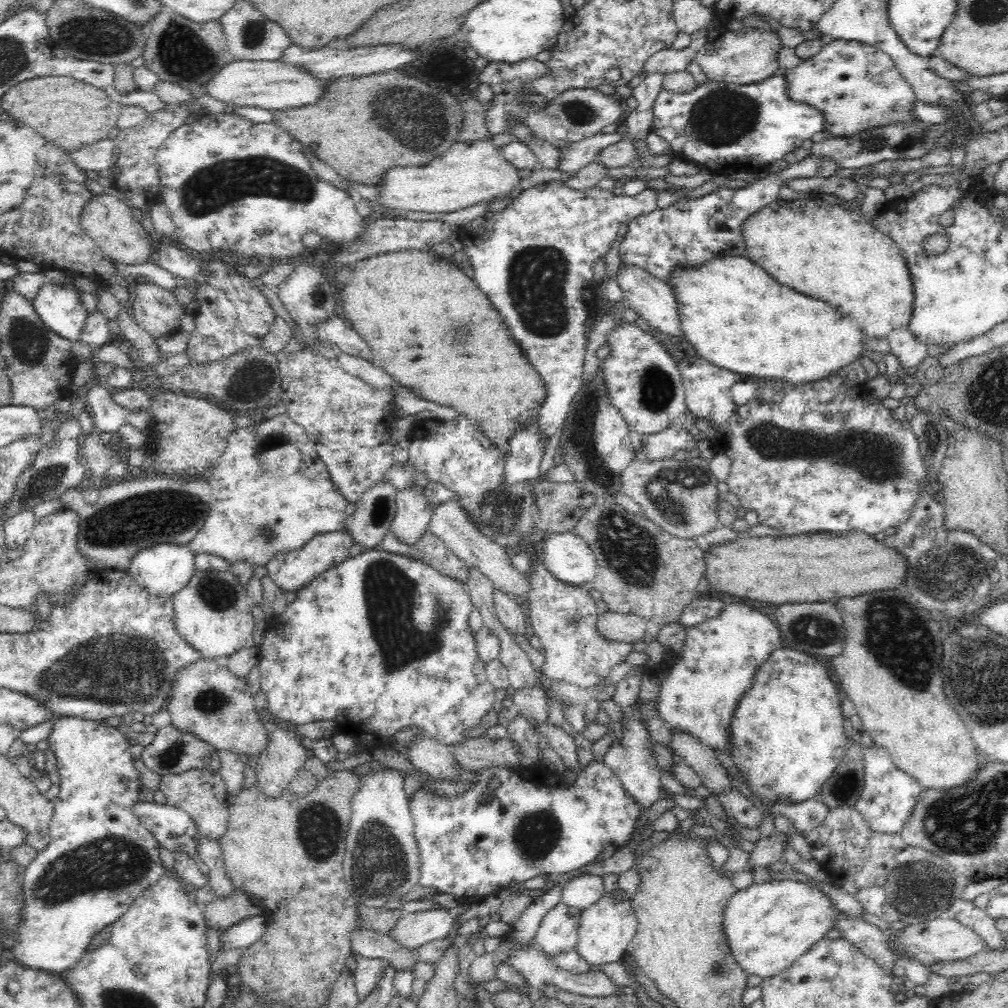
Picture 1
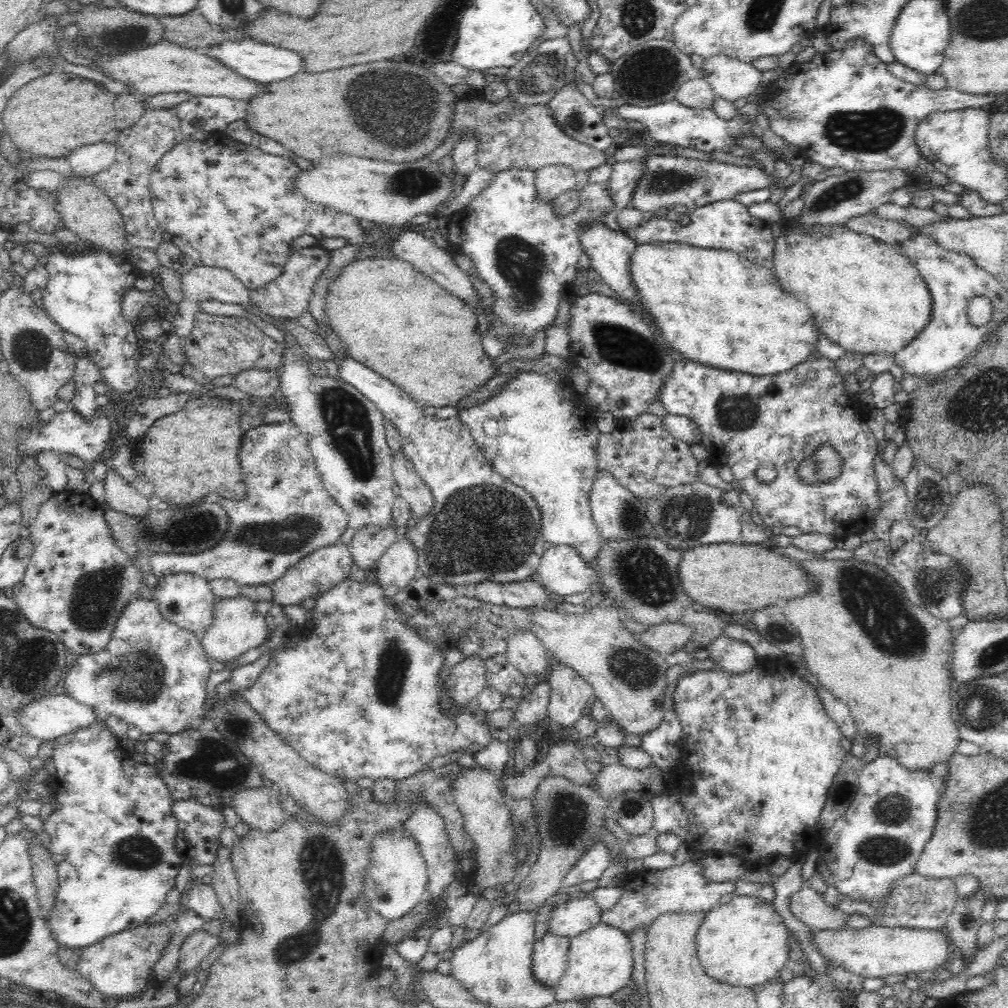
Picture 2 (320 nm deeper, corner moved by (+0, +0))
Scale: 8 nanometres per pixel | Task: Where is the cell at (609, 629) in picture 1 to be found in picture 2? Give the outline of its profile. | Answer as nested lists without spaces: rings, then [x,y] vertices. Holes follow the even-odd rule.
[[[664,623],[651,625],[644,633],[639,634],[639,639],[644,646],[654,649],[661,655],[667,656],[682,650],[688,641],[693,640],[695,629],[680,623]]]

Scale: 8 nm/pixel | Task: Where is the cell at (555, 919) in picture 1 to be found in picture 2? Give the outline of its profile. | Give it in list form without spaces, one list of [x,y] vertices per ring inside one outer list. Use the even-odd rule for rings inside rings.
[[[546,933],[533,944],[532,977],[550,989],[556,988],[567,966],[569,940]]]

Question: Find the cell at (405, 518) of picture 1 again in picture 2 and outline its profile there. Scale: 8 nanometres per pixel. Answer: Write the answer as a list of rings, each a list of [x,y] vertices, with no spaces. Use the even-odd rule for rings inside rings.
[[[398,537],[382,554],[376,568],[370,574],[382,589],[403,589],[419,576],[416,549],[404,537]]]

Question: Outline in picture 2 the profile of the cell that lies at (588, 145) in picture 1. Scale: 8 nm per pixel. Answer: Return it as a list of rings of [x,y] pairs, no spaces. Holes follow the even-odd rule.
[[[548,165],[534,170],[537,202],[553,204],[564,192],[575,189],[576,177],[566,165]]]

